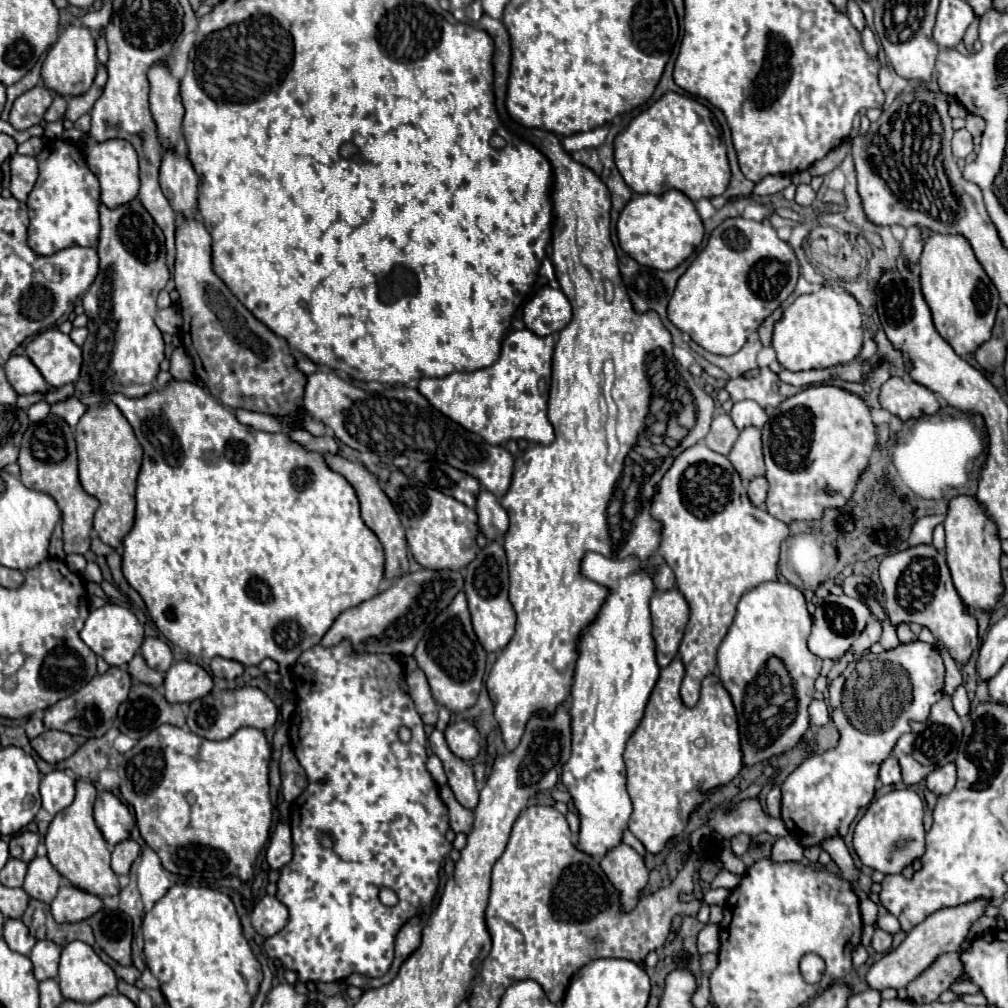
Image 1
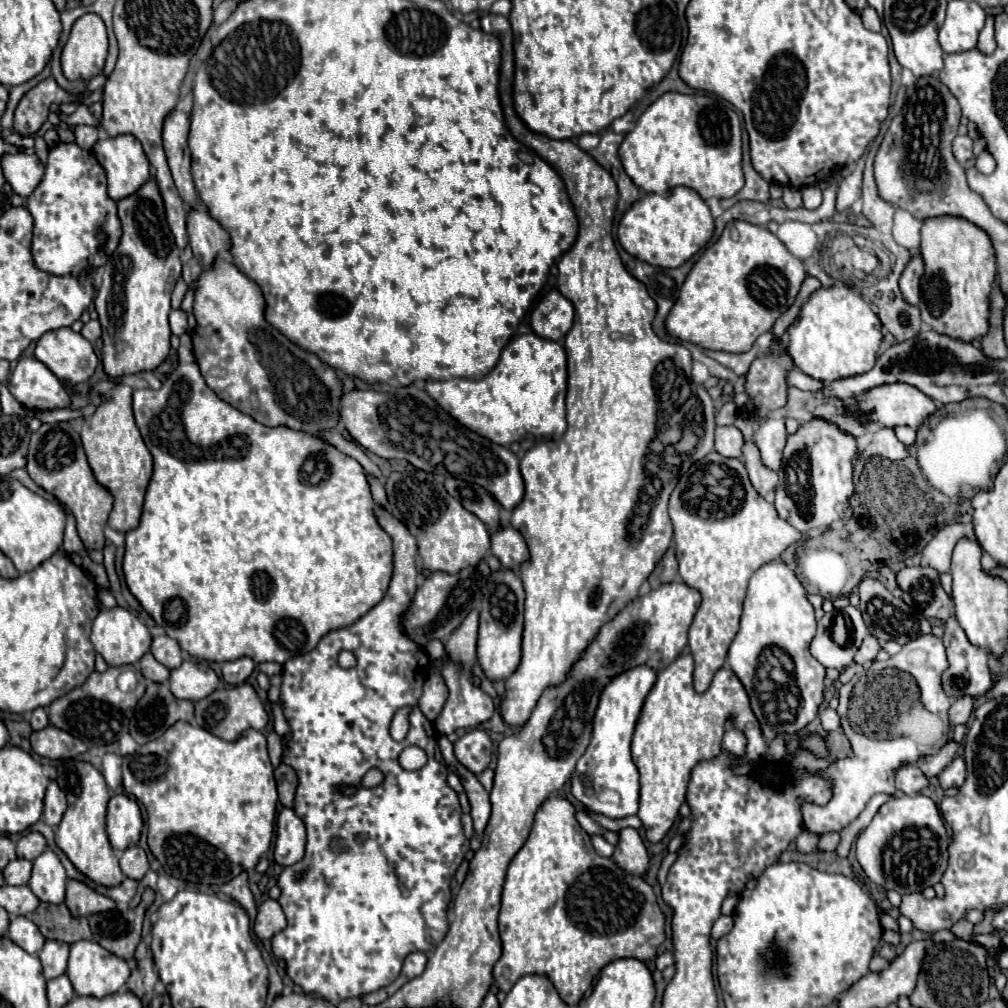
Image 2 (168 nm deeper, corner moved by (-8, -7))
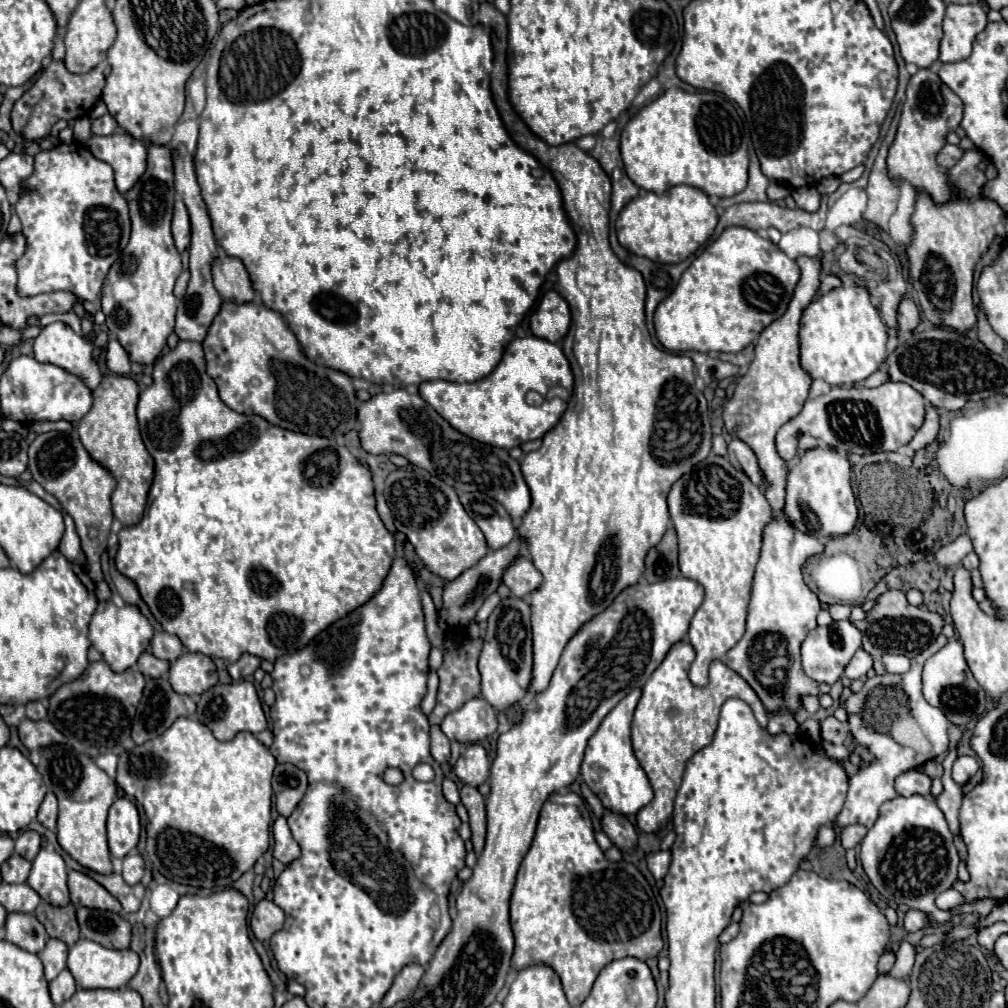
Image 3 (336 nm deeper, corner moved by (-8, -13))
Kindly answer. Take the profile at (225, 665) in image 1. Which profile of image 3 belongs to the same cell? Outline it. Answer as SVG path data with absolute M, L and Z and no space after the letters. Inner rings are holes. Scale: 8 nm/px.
M244 653L238 661L230 663L228 665L228 673L232 675L234 681L240 681L240 679L248 679L252 677L252 673L260 667L262 659L256 657L256 655L250 655L250 653Z

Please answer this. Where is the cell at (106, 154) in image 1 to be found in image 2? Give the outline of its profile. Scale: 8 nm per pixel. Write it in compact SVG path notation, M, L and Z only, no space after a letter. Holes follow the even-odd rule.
M118 135L114 139L104 137L94 145L94 155L106 171L108 195L120 201L150 179L150 165L142 151L142 145L132 135Z

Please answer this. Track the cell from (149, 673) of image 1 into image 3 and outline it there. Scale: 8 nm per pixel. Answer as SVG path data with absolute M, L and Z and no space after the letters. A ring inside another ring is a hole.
M148 647L148 651L144 651L144 655L140 655L136 667L138 667L140 673L146 675L146 677L160 677L162 673L168 671L170 663L164 661L164 659L156 659L156 657L150 653L150 647Z

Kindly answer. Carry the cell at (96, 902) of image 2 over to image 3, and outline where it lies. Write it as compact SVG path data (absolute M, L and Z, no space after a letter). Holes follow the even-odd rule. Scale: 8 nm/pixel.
M68 871L68 889L70 889L70 899L74 905L104 909L114 913L122 911L120 901L82 871Z

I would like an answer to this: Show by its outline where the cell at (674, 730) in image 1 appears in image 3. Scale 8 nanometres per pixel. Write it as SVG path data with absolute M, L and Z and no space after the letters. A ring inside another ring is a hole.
M686 639L674 643L672 649L668 651L666 659L644 683L642 697L638 701L638 707L636 707L636 713L632 719L634 755L640 761L642 769L646 771L646 775L652 783L652 789L654 789L654 799L646 807L642 807L636 815L638 827L646 833L654 833L662 825L668 823L668 819L672 815L676 793L682 783L686 761L696 751L700 751L702 747L712 743L712 737L714 737L714 731L718 725L718 713L726 699L738 697L738 699L746 701L752 707L758 723L762 727L766 727L766 723L768 723L768 713L764 711L764 705L760 703L758 695L752 691L752 687L748 687L748 683L740 675L736 675L736 671L726 667L722 661L716 659L710 663L708 685L704 685L704 687L692 685L688 679L688 667L690 667L692 659L694 659L694 651Z

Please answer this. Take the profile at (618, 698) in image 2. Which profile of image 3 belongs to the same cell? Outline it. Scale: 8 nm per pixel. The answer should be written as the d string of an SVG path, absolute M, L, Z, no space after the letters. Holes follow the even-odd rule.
M634 689L604 717L598 731L588 741L586 757L582 763L582 779L588 783L588 787L600 797L604 807L622 815L638 813L654 797L648 775L644 773L638 759L634 757L632 741L630 741L630 721L640 695L642 691Z

